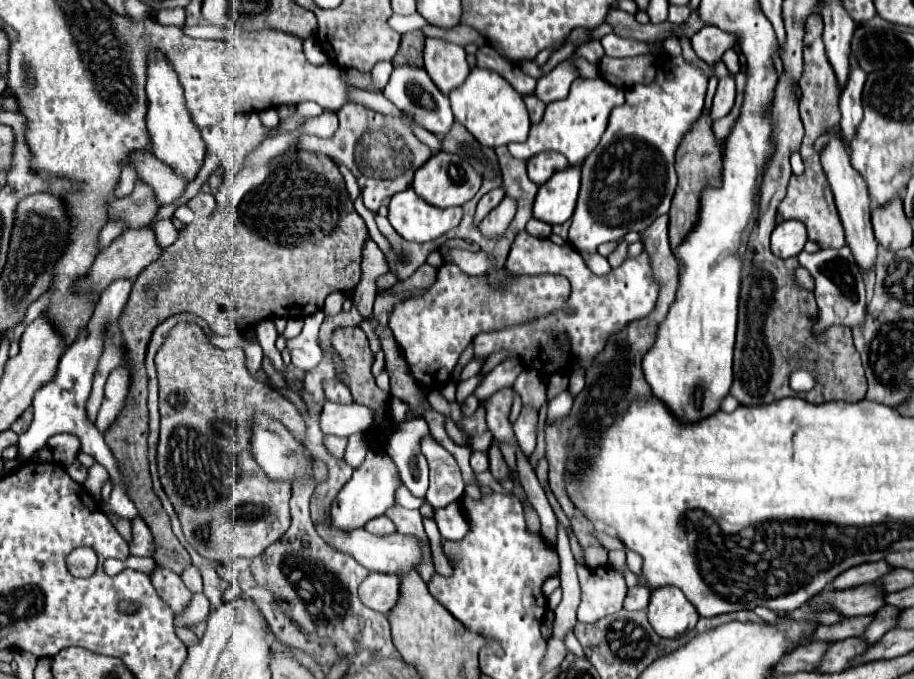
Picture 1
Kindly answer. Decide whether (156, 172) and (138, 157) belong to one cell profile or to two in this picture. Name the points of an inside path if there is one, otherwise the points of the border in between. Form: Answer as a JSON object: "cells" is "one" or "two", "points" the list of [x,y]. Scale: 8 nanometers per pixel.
{"cells":"one","points":[[144,167]]}

